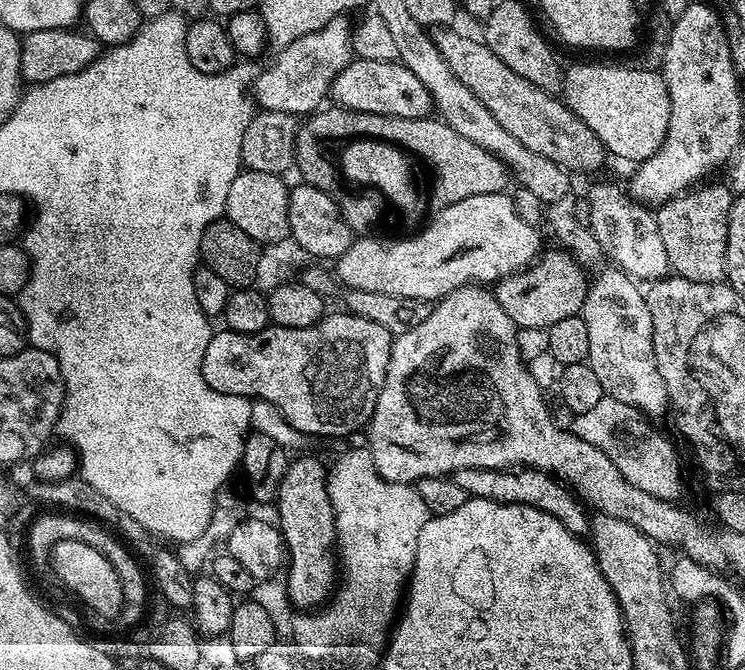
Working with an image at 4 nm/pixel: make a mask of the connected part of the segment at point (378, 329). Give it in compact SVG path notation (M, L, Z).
M347 310L339 311L333 316L325 314L309 328L269 326L254 334L213 331L202 358L202 374L208 385L222 394L247 396L256 402L265 400L273 404L296 432L305 432L308 436L348 436L359 428L360 431L367 429L386 382L394 337L386 326L378 326L378 322L370 322L370 318L358 318Z

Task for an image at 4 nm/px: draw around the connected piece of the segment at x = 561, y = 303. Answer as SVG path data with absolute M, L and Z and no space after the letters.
M567 250L545 251L532 261L527 268L507 276L495 285L498 306L515 322L517 329L549 328L562 318L581 315L584 299L588 293L590 276Z

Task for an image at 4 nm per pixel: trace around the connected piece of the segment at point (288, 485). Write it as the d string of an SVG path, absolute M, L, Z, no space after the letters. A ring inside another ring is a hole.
M300 456L291 461L288 465L288 469L286 470L286 474L282 478L282 486L278 490L278 494L276 495L274 501L274 509L276 508L276 512L280 515L280 522L278 521L278 529L280 535L282 535L284 539L284 546L286 549L286 573L288 572L288 600L293 604L294 607L300 608L296 610L319 610L325 605L327 605L328 601L332 599L334 593L338 588L338 556L334 551L336 548L336 519L334 518L334 506L332 505L332 499L330 498L330 494L328 493L328 477L330 475L329 469L324 468L324 464L319 460L316 456Z

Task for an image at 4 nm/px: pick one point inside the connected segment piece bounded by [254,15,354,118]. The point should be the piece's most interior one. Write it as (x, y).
(300, 79)

